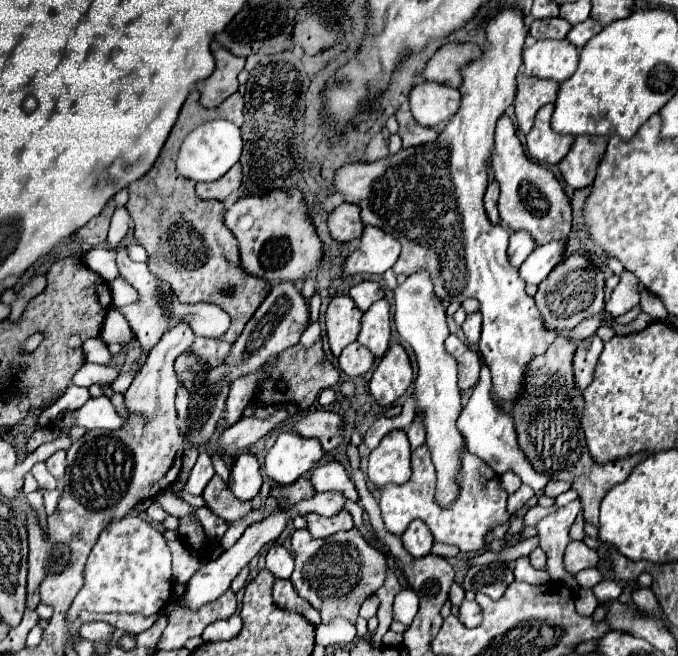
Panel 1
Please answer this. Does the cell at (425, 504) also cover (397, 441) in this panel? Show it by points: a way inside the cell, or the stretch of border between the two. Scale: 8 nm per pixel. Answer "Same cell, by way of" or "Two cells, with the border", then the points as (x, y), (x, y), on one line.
Two cells, with the border (382, 489), (388, 485), (403, 485), (405, 482), (408, 482), (411, 479), (412, 468), (410, 465), (410, 459), (412, 456), (412, 450)

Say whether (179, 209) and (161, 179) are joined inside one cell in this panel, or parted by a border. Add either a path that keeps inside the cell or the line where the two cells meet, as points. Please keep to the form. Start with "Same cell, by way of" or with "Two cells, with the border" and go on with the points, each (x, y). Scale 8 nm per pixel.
Same cell, by way of (164, 196)

